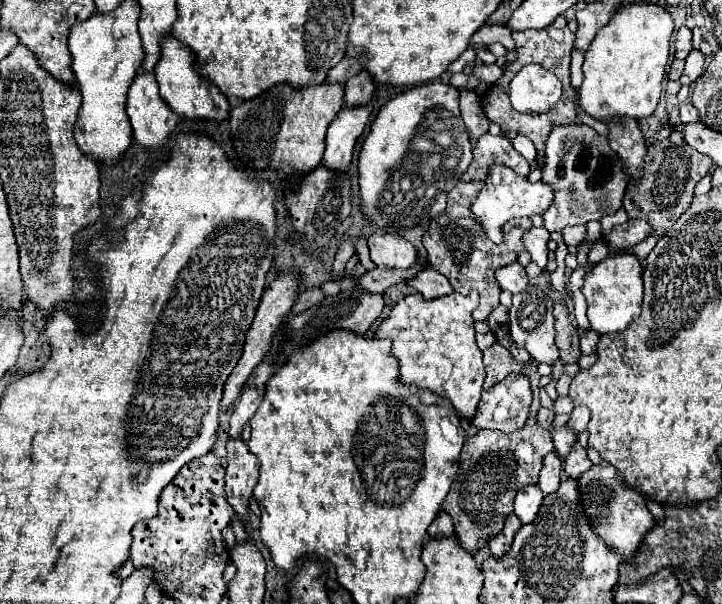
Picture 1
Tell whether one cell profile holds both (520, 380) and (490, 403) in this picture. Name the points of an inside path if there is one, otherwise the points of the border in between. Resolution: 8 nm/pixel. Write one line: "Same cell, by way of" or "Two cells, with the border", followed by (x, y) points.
Same cell, by way of (507, 398), (499, 395)

